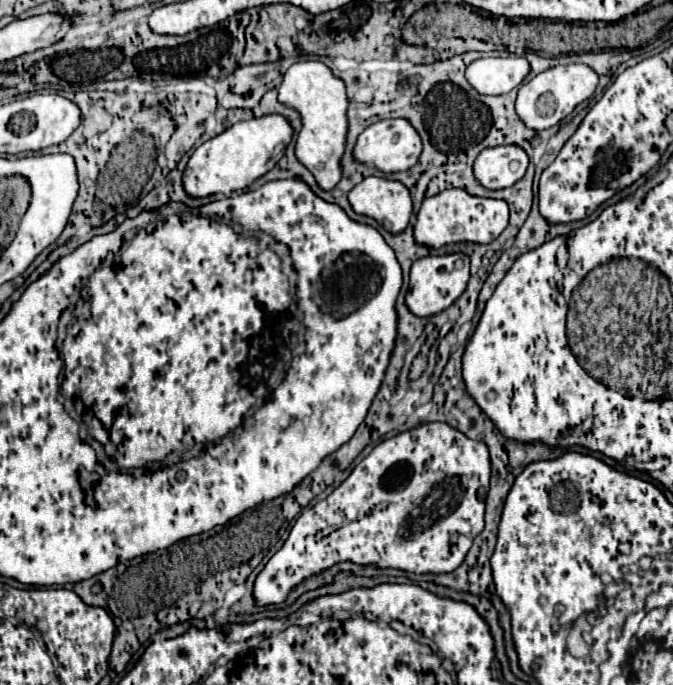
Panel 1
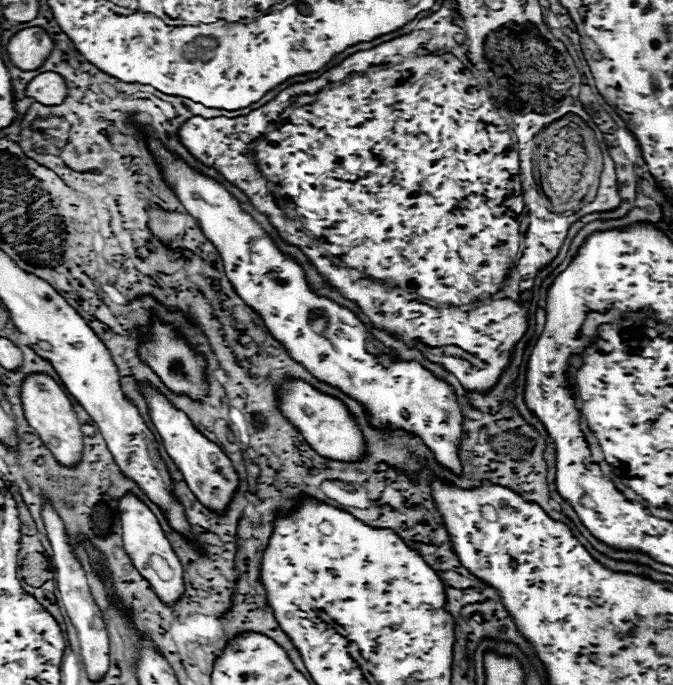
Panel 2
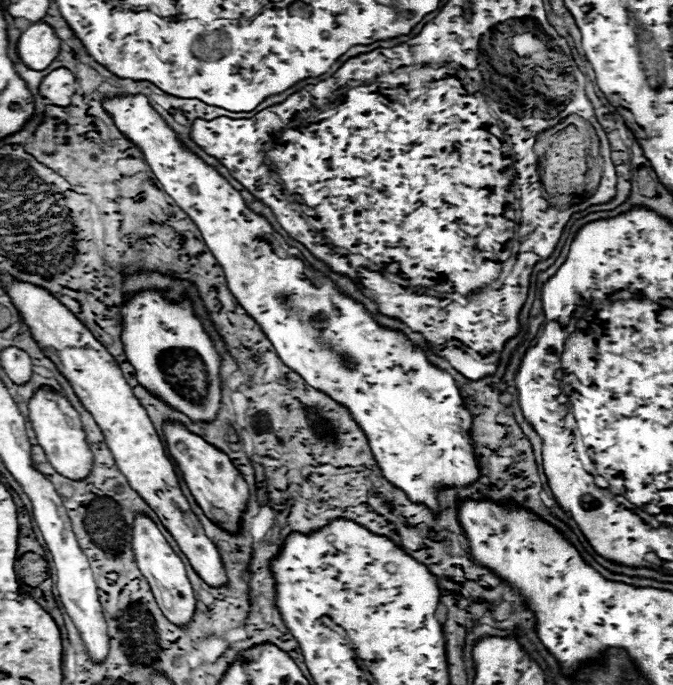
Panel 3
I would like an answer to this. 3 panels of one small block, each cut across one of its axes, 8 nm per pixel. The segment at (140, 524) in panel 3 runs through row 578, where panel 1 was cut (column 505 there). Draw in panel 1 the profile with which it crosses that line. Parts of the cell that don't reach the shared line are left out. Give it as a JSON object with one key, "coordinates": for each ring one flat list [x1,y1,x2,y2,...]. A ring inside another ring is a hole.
{"coordinates":[[500,146,486,148,474,160,474,178,488,190,502,190,514,186,526,172,528,156,522,148]]}

